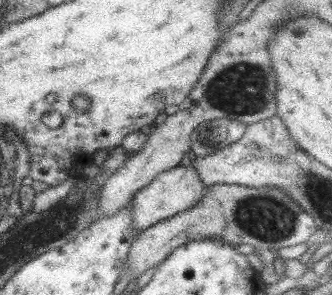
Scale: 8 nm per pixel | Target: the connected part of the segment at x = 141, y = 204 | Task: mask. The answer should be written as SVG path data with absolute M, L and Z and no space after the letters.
M192 164L189 166L179 165L159 173L149 185L139 189L132 199L131 213L133 214L131 214L131 217L133 217L134 231L142 232L168 217L187 211L187 209L199 203L199 200L207 192L207 188L209 186L203 185L203 181L199 179L199 173L195 171L195 167Z

